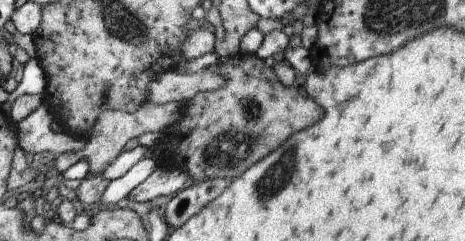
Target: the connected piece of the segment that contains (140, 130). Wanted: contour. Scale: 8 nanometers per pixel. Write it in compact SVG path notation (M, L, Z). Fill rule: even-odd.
M172 102L166 105L152 105L152 103L146 103L146 105L140 106L132 113L116 109L106 109L106 111L98 113L98 119L96 119L96 123L94 123L94 127L92 127L92 131L88 135L86 147L80 149L78 153L74 151L74 153L55 155L53 168L63 174L71 165L74 165L80 159L84 159L90 165L89 172L92 173L92 178L100 177L102 171L118 157L118 154L124 150L124 145L130 139L134 139L134 137L150 138L154 133L161 133L164 129L168 129L174 121L178 121L182 104Z

